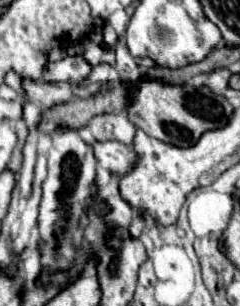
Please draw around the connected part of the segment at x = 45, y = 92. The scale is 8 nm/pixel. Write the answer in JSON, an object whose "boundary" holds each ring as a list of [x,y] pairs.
{"boundary":[[[21,80],[21,86],[27,94],[27,100],[41,102],[45,108],[51,108],[61,102],[69,102],[73,98],[69,84],[51,84],[45,80]]]}

